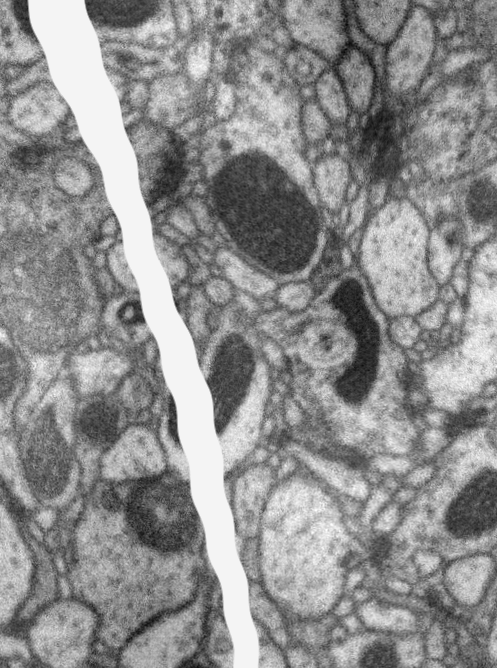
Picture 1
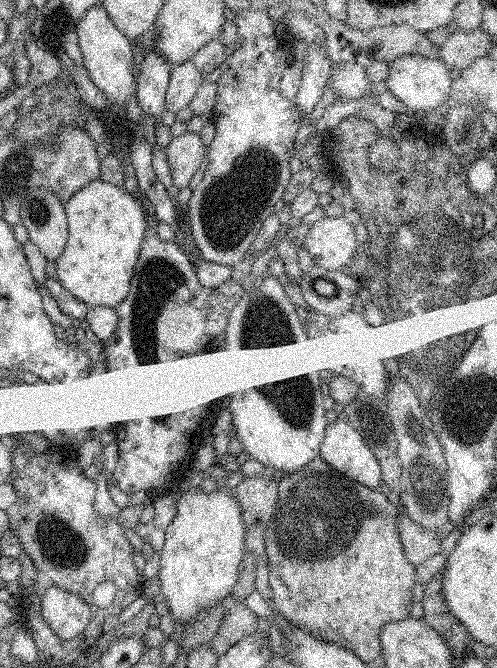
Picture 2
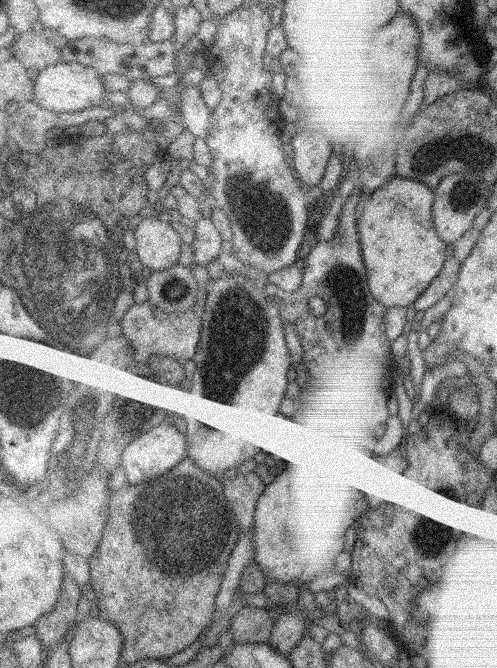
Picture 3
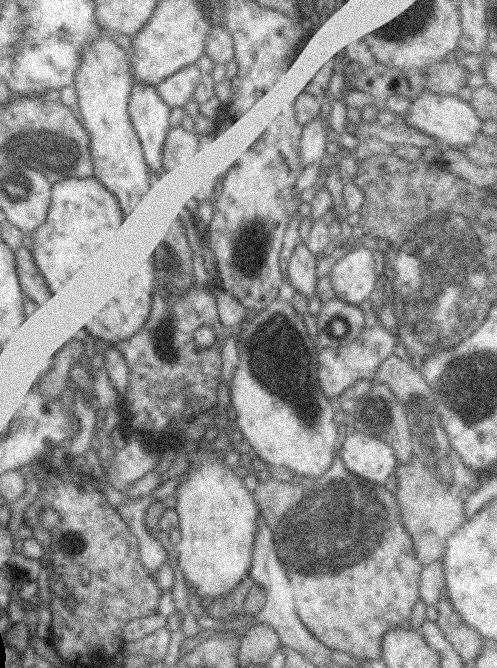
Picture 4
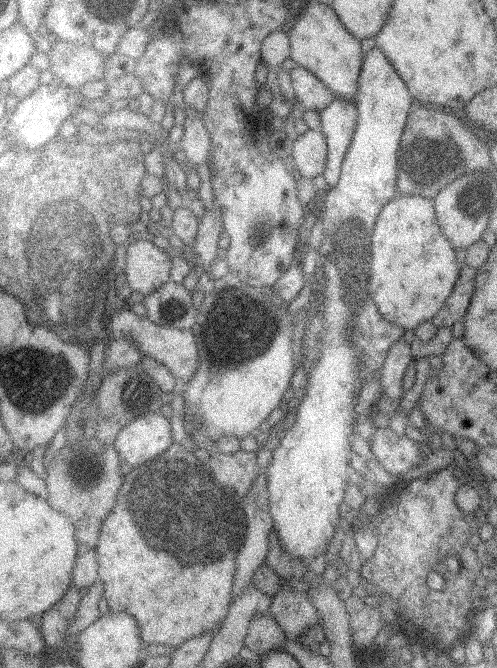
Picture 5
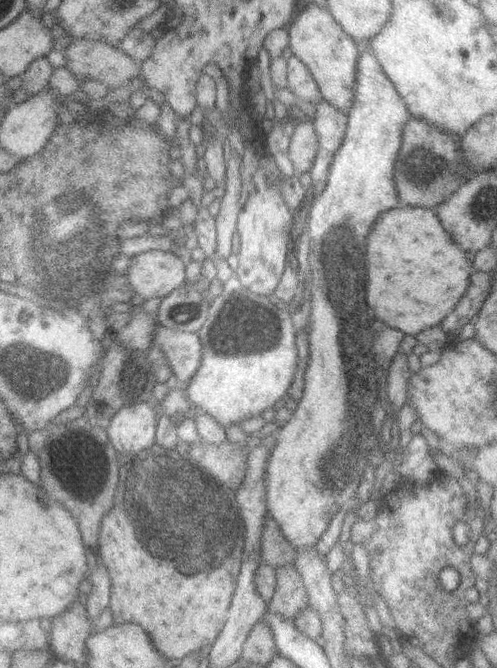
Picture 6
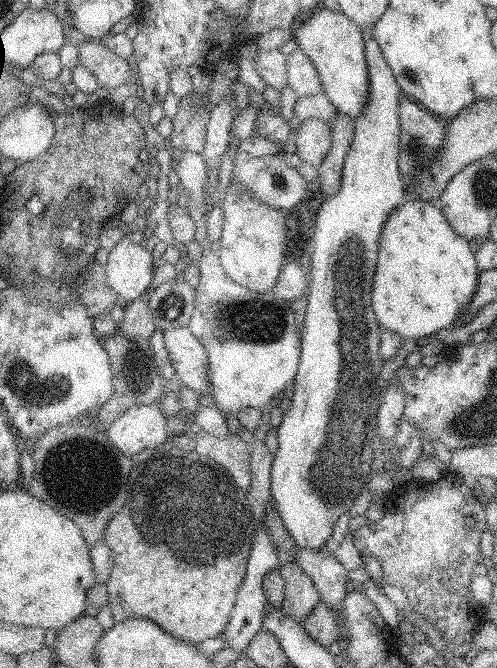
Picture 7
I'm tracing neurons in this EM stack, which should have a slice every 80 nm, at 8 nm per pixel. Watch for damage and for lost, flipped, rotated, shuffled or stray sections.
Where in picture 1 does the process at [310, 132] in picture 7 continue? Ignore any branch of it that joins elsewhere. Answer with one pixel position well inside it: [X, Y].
[332, 179]

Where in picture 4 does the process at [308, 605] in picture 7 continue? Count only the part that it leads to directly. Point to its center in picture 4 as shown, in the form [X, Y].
[219, 652]

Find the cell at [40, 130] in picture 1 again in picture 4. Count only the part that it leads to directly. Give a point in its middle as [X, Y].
[447, 119]

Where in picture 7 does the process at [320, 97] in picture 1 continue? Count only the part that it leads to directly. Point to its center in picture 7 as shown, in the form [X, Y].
[306, 80]

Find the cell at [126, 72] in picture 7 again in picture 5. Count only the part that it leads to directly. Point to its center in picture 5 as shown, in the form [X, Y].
[75, 65]

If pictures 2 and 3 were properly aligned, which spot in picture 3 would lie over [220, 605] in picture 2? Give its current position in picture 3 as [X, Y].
[264, 596]

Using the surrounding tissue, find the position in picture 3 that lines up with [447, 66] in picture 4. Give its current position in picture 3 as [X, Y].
[51, 35]

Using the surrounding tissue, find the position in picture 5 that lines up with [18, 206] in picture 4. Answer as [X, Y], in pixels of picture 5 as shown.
[466, 228]

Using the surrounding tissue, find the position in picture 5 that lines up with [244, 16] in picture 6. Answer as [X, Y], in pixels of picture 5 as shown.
[240, 20]

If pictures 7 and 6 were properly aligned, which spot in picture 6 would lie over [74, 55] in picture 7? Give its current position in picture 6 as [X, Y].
[75, 56]

